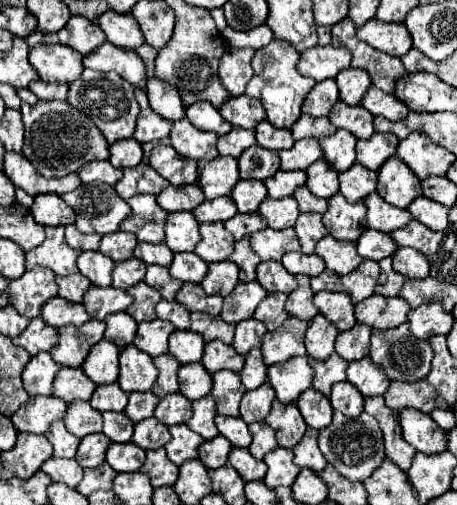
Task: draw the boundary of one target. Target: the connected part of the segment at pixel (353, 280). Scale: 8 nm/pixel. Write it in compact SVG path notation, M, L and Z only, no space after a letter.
M365 259L355 271L347 275L337 275L329 269L325 269L319 277L311 277L311 289L317 291L343 291L351 293L351 299L355 303L367 299L371 293L375 293L375 283L379 277L379 263Z

